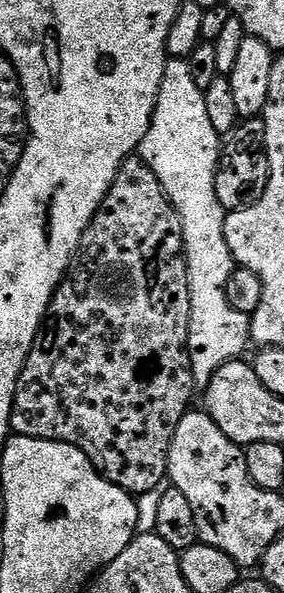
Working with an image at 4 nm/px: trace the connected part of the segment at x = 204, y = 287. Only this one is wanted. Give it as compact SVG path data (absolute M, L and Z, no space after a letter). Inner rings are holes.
M168 58L149 133L145 133L137 152L138 158L153 169L167 200L181 217L191 298L187 348L191 372L199 389L206 389L213 373L217 373L221 365L240 358L251 343L251 316L237 313L233 305L229 305L229 297L225 297L225 285L229 285L229 277L237 264L229 253L229 241L225 241L227 212L221 201L217 201L215 171L219 168L221 137L217 129L213 129L213 121L209 121L203 93L193 82L190 62Z

